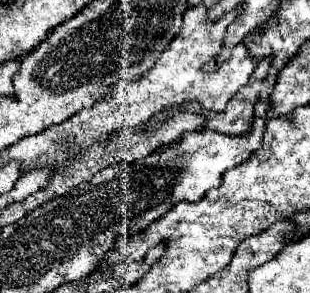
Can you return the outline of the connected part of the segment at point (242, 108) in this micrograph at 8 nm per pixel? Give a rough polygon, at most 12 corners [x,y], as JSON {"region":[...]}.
{"region":[[257,63],[249,85],[233,95],[223,113],[199,105],[185,109],[205,115],[205,127],[225,135],[251,129],[253,105],[269,69]]}

